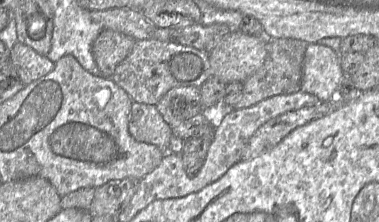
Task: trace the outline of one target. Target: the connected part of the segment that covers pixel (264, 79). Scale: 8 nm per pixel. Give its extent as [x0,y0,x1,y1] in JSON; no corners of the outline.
[233,39,308,110]

